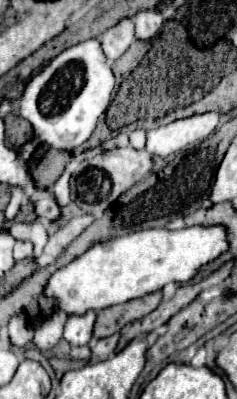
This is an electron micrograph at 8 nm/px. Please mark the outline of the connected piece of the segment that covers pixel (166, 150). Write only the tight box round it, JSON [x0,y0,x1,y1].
[146,113,220,157]

